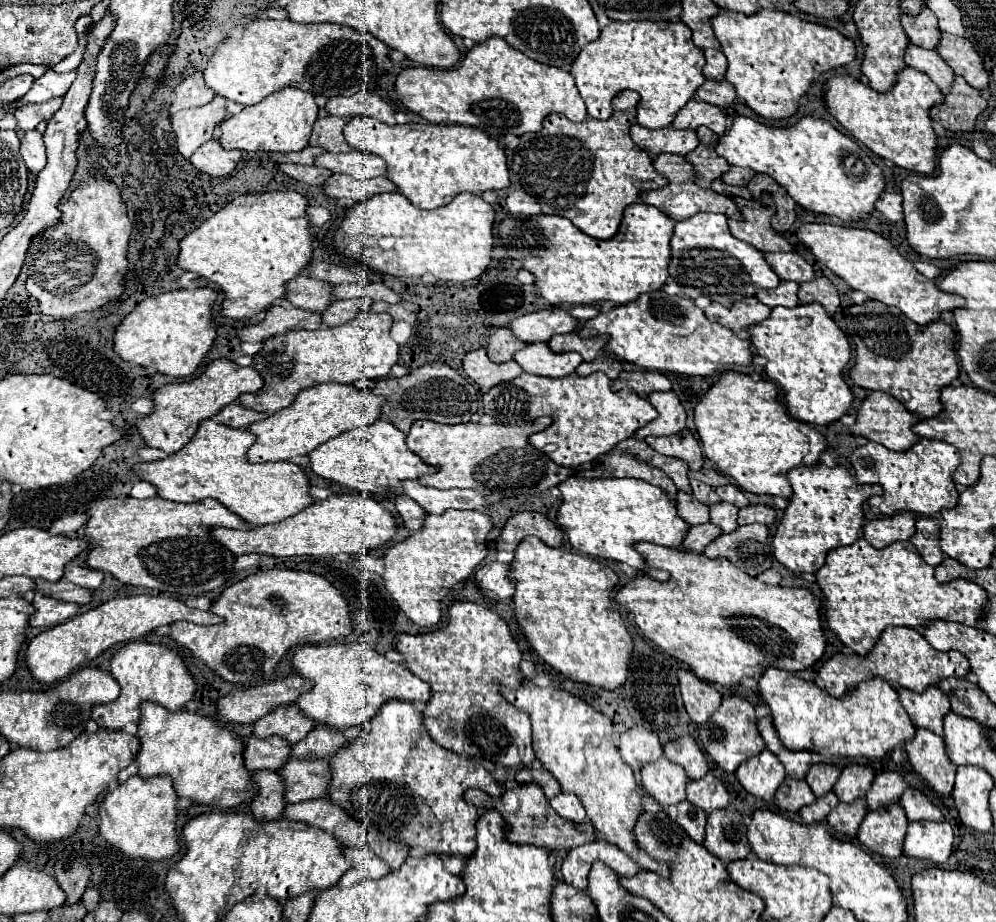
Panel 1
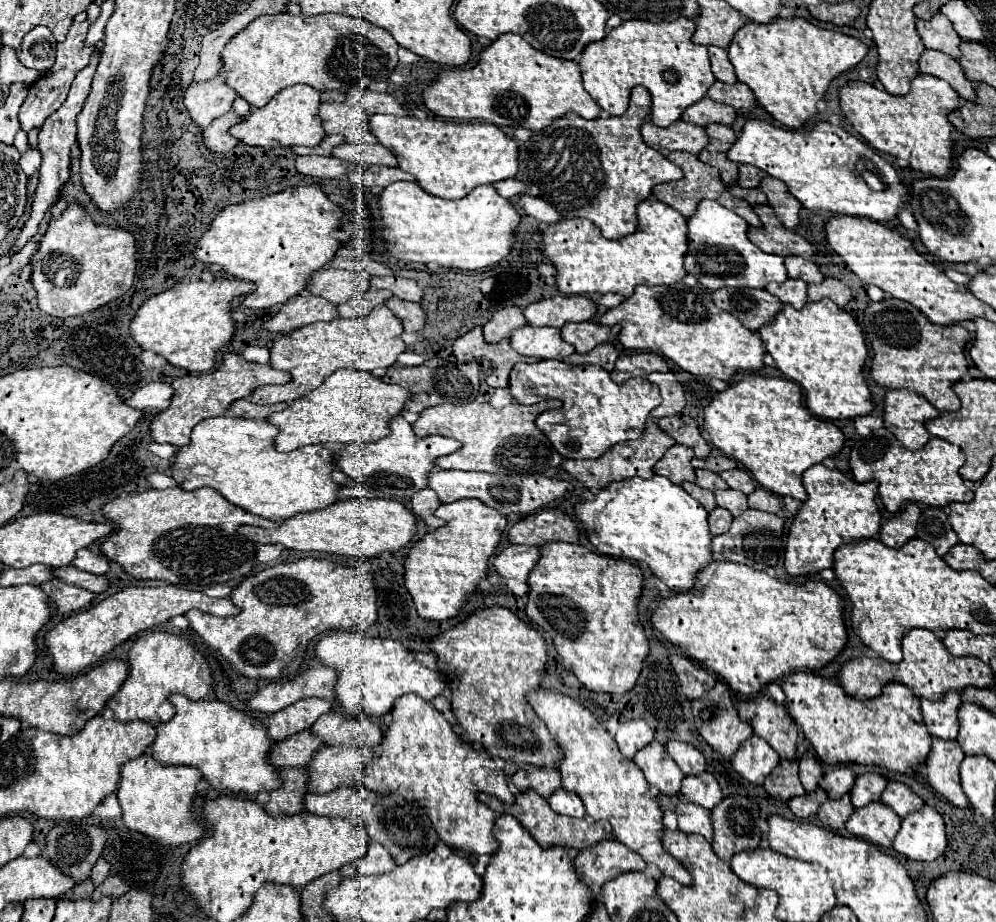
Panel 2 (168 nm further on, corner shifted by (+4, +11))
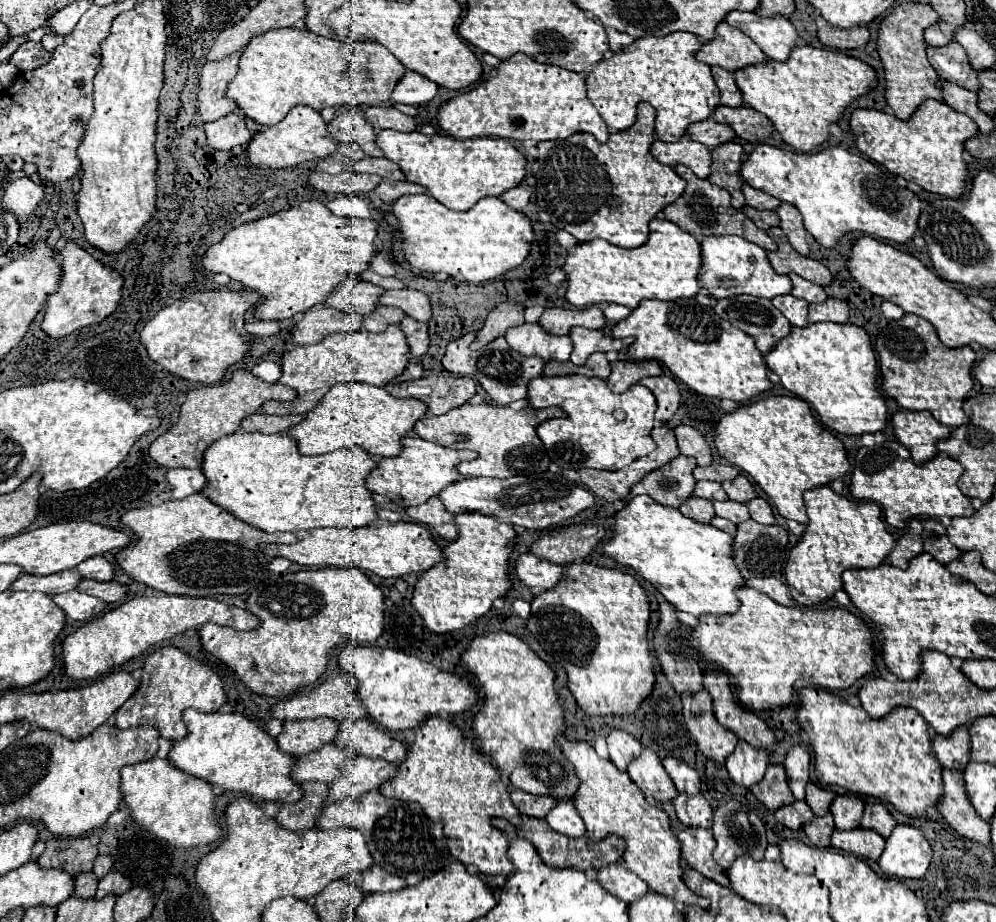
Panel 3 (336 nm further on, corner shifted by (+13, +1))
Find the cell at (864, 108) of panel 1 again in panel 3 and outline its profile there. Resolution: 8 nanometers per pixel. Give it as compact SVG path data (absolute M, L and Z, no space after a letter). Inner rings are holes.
M924 101L908 121L876 109L854 109L850 129L856 139L856 149L868 159L884 165L892 175L914 181L928 193L942 197L960 197L966 181L966 163L962 159L964 141L978 133L976 123L954 111L942 101Z

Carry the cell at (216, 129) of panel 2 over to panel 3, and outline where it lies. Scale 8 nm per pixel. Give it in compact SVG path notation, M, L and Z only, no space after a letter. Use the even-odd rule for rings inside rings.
M236 113L206 123L204 131L206 131L206 143L216 151L230 151L232 147L246 145L252 139L252 133L244 123L244 115L240 117Z

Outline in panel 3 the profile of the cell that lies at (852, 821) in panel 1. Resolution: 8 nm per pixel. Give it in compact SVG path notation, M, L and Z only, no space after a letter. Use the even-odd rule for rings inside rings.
M824 815L824 817L814 817L810 823L804 825L804 833L808 835L808 839L816 845L816 847L828 847L830 845L830 835L834 831L834 821L832 815Z

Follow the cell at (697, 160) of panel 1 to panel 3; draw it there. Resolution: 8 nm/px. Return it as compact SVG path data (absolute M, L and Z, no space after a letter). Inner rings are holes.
M728 141L712 149L712 173L708 175L708 179L714 185L726 189L732 197L732 205L740 209L744 207L744 195L740 191L742 177L738 169L740 169L740 145L738 143Z

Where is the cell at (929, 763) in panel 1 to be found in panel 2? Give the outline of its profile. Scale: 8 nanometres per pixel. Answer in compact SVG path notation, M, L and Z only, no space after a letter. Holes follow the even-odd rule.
M933 737L933 751L925 761L929 785L955 807L971 807L959 779L959 765L963 757L965 753L957 741L943 741Z

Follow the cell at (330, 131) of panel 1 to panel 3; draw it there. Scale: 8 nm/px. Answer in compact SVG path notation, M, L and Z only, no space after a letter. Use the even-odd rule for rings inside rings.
M352 107L352 109L336 115L328 123L328 131L330 131L332 139L336 139L338 143L354 141L362 147L362 151L368 157L382 157L382 151L376 147L376 131L372 125L366 123L360 107Z

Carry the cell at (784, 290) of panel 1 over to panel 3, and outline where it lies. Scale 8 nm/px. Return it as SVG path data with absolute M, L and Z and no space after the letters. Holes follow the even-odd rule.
M778 295L772 299L772 305L796 327L808 325L808 303L794 295Z

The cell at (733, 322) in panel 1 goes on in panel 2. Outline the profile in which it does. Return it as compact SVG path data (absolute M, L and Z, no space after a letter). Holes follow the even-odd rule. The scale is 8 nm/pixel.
M723 287L713 293L713 301L723 311L735 315L751 331L771 323L783 309L783 303L765 289Z

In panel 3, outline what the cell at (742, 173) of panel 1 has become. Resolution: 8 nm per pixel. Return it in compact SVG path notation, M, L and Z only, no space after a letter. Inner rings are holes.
M742 185L742 193L744 193L744 199L746 199L746 205L752 205L756 209L770 209L774 211L778 205L780 205L780 199L768 195L766 191L762 189L756 189L756 187L750 187L750 185Z

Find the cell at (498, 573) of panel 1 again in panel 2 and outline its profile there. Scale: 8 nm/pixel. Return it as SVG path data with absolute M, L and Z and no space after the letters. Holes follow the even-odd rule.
M509 545L501 555L495 557L493 567L505 579L527 579L533 567L539 563L539 547L527 545Z

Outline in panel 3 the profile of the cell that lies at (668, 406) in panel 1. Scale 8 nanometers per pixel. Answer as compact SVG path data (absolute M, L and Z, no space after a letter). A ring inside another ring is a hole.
M660 375L660 377L646 377L640 381L644 387L648 387L656 401L658 401L658 411L656 411L656 421L658 423L666 423L672 419L672 415L678 409L680 403L680 393L678 393L678 385L672 377L668 375Z

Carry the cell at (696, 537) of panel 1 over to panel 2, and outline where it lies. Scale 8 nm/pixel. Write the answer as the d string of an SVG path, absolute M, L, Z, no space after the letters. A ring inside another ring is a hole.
M717 507L709 513L709 529L713 535L721 535L721 533L729 531L731 521L733 521L733 515L723 507Z

